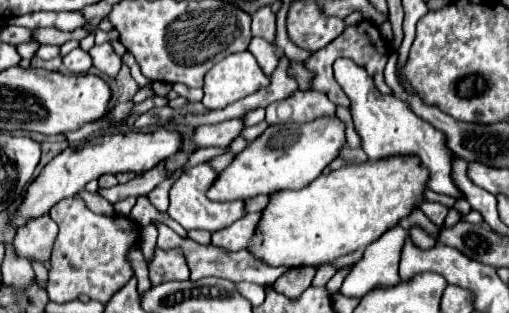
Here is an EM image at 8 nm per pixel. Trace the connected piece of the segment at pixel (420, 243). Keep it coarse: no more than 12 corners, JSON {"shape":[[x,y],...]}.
{"shape":[[411,228],[411,242],[419,250],[431,250],[435,240],[419,228]]}

